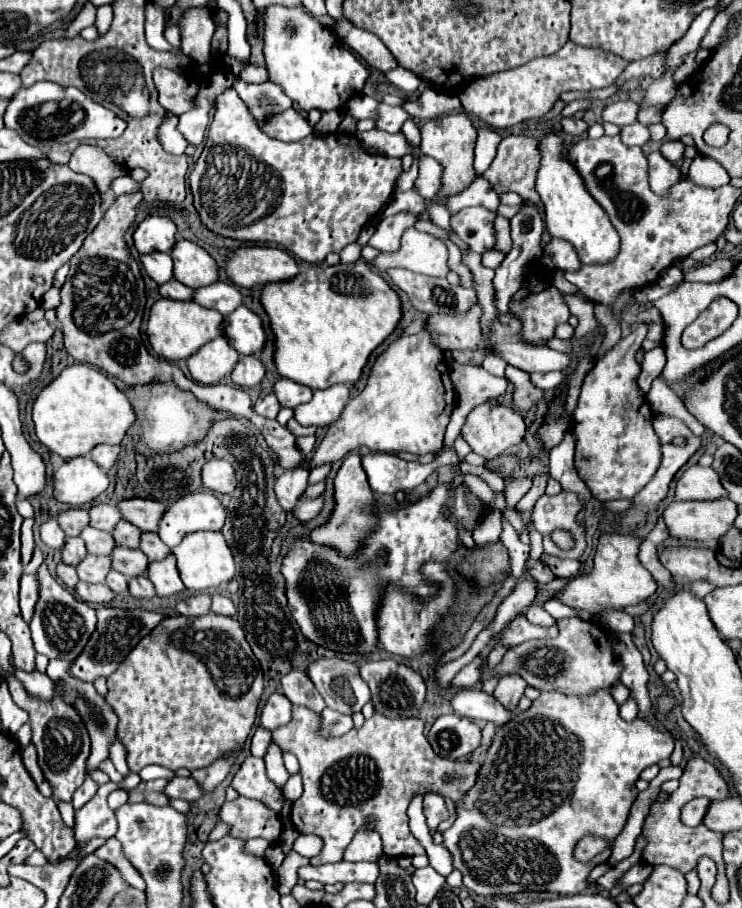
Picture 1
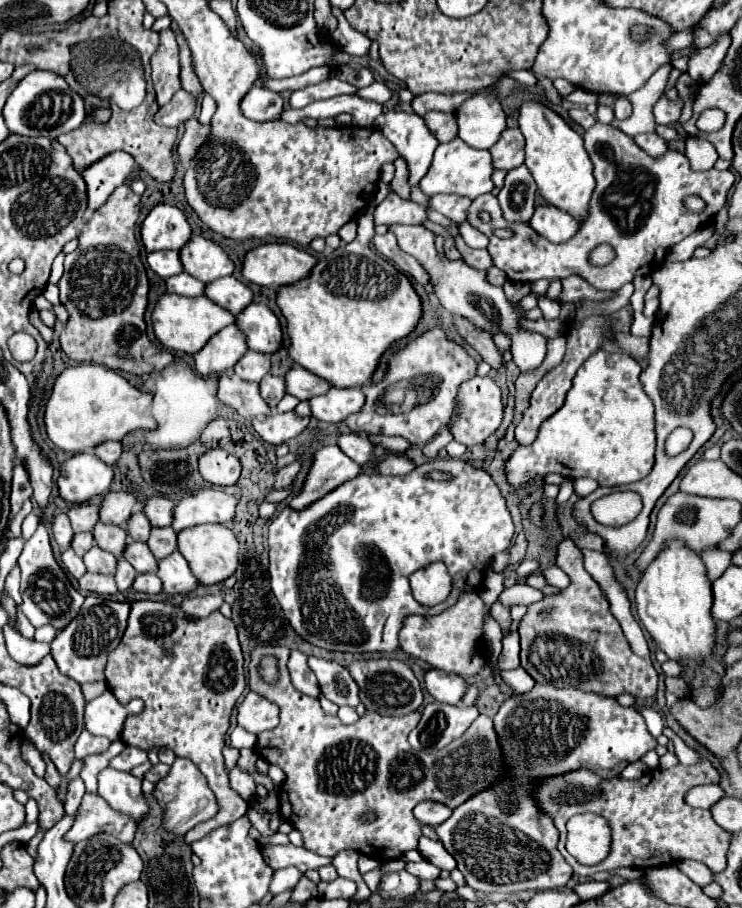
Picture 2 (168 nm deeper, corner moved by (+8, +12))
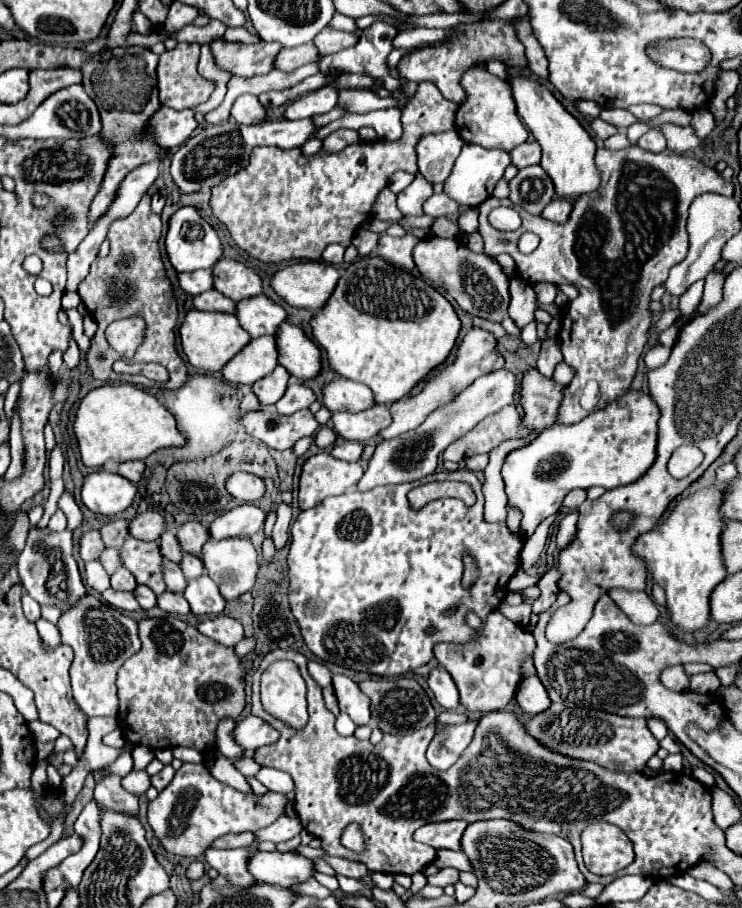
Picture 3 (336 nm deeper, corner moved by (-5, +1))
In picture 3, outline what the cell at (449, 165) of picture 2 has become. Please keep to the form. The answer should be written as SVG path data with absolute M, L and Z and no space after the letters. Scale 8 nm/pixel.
M465 143L459 159L455 161L453 173L443 183L443 191L463 207L479 207L485 199L489 199L493 195L493 189L501 181L509 163L511 163L511 159L509 159L509 153L505 153L505 151L487 151L483 147Z

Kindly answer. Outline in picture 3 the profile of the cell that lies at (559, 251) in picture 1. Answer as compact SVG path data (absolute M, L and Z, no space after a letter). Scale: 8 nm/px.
M555 197L555 199L543 209L541 217L543 217L543 219L549 219L549 221L553 221L553 223L567 223L567 219L569 219L569 215L571 215L571 209L573 209L573 205L571 205L567 199Z

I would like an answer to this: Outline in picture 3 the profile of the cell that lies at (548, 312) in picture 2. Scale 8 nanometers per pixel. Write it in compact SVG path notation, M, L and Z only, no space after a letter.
M537 283L533 285L535 293L537 293L537 301L541 305L553 305L555 301L555 293L557 293L557 287L551 285L551 283Z

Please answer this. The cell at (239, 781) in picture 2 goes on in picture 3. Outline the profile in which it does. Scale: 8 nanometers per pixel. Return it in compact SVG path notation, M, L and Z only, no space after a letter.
M235 759L233 765L237 767L239 773L243 773L245 777L255 777L261 769L261 765L257 765L253 759Z

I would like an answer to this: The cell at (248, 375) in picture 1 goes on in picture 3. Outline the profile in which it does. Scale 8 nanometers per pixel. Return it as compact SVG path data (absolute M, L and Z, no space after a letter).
M277 365L271 375L265 375L263 379L259 379L251 389L261 401L261 405L267 407L267 405L275 405L283 397L287 381L289 381L289 373L281 365Z

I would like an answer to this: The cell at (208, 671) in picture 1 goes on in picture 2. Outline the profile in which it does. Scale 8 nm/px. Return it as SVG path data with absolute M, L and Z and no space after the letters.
M132 602L122 642L108 656L106 682L120 704L128 704L134 698L142 698L146 704L140 714L130 714L124 720L122 742L142 750L164 746L176 756L190 758L208 778L218 798L220 812L208 822L194 826L184 836L186 844L204 838L214 828L226 826L248 812L246 800L230 788L222 756L230 714L246 688L244 658L232 620L220 612L196 620L184 616L168 602Z

